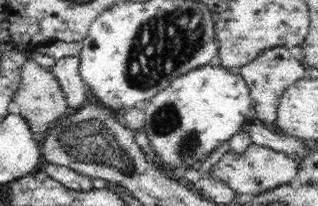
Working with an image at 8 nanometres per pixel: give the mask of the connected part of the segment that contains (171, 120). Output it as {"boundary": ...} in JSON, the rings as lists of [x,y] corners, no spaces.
{"boundary":[[[206,64],[174,79],[144,105],[144,131],[155,158],[182,172],[198,163],[246,124],[255,123],[255,107],[248,85],[238,71]]]}

